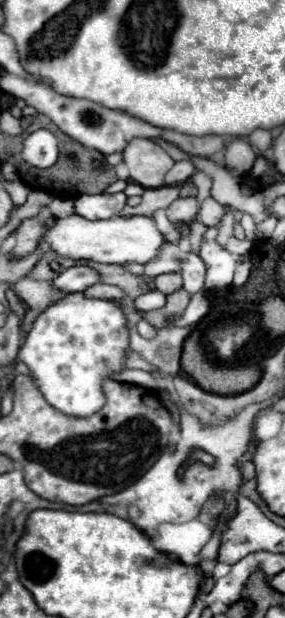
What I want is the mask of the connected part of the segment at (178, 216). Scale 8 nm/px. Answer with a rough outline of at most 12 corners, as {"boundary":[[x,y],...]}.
{"boundary":[[194,196],[176,198],[168,208],[170,222],[192,222],[198,214]]}

